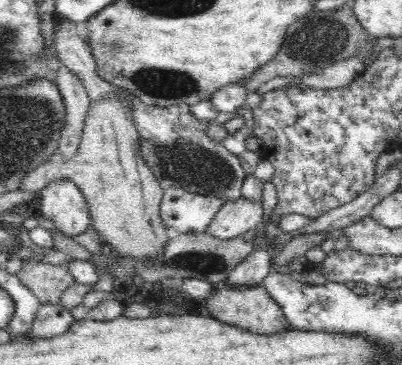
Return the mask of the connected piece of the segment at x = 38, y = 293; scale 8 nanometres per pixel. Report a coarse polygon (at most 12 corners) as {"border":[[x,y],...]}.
{"border":[[23,260],[17,275],[41,303],[75,282],[65,265]]}

